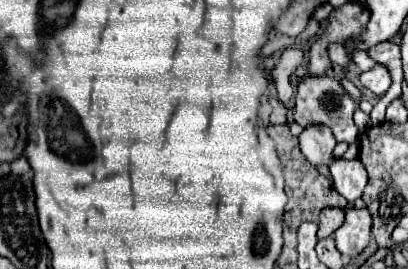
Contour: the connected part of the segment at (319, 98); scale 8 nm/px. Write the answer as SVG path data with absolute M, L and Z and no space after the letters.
M306 76L300 80L298 84L298 92L296 92L296 106L294 106L294 122L298 122L302 128L308 128L312 124L318 126L328 126L334 134L334 138L338 142L358 142L360 140L360 130L356 128L352 114L356 112L356 108L360 106L358 100L354 100L342 86L342 82L338 78L330 78L330 76Z

